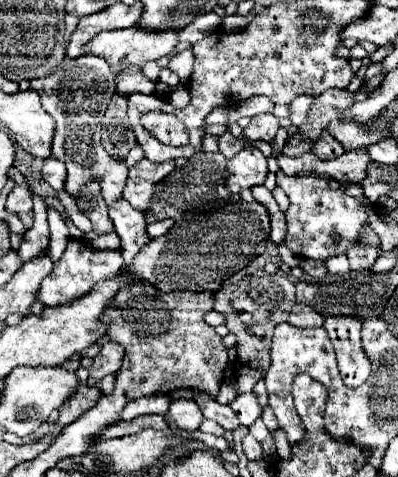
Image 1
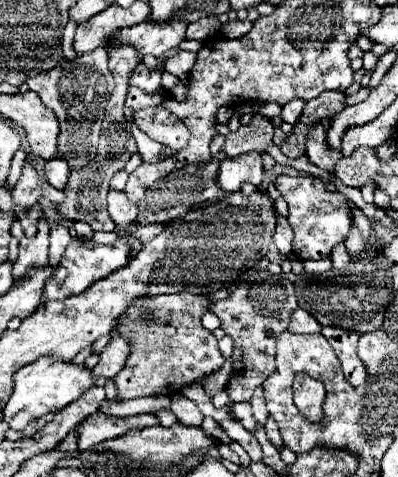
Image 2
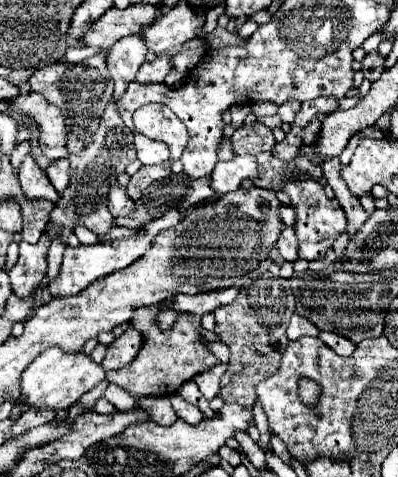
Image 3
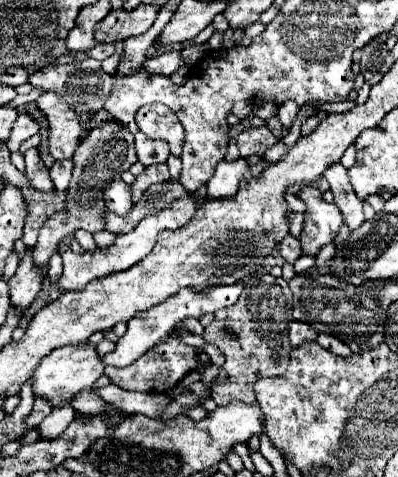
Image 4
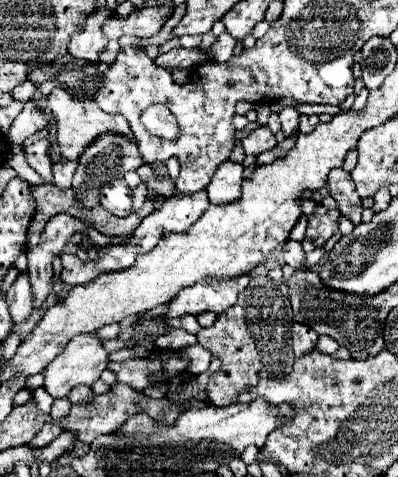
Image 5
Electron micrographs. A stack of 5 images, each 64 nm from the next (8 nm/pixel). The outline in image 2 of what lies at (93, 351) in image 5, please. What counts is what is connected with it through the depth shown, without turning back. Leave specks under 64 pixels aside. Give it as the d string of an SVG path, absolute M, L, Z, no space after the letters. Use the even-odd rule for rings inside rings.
M42 356L14 374L14 392L4 408L4 422L8 422L10 428L14 430L24 430L30 420L36 420L52 410L60 410L66 404L78 400L88 388L102 386L102 384L104 378L94 380L92 370L84 364L66 362L54 356Z

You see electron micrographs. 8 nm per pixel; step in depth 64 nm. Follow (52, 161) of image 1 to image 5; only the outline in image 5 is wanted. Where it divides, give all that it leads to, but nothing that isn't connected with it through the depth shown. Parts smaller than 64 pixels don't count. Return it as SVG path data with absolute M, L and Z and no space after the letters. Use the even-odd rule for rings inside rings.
M62 160L62 162L54 164L54 184L62 190L70 188L76 168L78 168L78 162L72 162L72 160Z

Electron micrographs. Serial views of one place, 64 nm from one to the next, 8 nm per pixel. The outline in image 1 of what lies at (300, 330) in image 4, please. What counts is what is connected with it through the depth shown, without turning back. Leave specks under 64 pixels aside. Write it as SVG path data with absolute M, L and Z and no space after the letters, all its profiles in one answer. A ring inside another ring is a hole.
M296 304L290 312L290 324L296 328L320 328L324 318L308 304Z

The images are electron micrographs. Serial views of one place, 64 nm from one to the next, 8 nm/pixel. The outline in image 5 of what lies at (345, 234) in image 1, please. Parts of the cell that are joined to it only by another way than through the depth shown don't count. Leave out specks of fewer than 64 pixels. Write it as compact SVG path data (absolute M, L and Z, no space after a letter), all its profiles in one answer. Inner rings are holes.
M318 204L316 212L308 218L308 230L306 230L306 238L302 242L304 252L312 252L318 246L324 246L330 236L334 236L338 232L338 218L340 212L338 210L330 210L322 204Z

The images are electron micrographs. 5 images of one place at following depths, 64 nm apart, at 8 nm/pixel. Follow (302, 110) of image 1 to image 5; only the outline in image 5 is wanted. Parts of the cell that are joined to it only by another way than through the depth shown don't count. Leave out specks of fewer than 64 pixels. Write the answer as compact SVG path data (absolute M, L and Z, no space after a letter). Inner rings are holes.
M284 108L280 112L280 122L282 122L282 132L284 136L294 136L298 132L298 112L294 108Z

